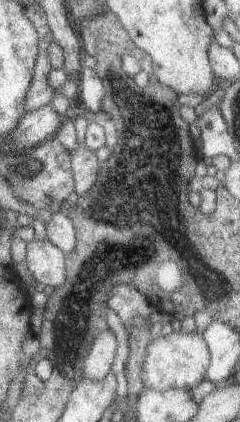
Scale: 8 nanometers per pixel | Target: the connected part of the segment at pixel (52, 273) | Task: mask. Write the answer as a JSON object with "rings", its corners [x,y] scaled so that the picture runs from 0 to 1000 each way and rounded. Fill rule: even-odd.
{"rings":[[[138,564],[121,573],[108,573],[96,623],[104,626],[104,635],[121,640],[121,649],[129,649],[129,659],[138,659],[146,673],[163,680],[221,678],[233,685],[271,668],[267,602],[196,569],[163,571]]]}

